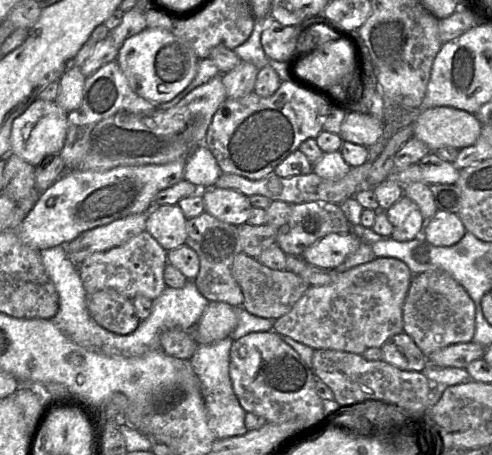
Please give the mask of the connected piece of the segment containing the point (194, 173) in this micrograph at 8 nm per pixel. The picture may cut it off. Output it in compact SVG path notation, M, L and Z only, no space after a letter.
M204 143L193 150L186 159L184 179L199 189L213 188L221 174L214 155Z

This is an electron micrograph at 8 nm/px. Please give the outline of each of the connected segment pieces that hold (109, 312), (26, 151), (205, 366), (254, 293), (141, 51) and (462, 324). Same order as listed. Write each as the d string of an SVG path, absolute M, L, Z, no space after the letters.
M103 289L87 295L87 308L95 322L116 334L131 334L141 322L132 299L113 289Z
M36 98L13 121L10 153L17 155L19 158L36 167L46 157L60 154L66 141L67 132L67 112L56 101L51 102Z
M229 336L214 344L199 345L190 359L201 385L208 413L208 425L216 439L244 435L248 431L245 425L246 411L234 393L229 375L230 349L233 341L232 337Z
M244 253L235 257L231 271L244 296L242 307L255 316L271 320L288 313L310 287L298 274L288 270L273 270Z
M147 27L123 42L116 61L136 94L153 104L162 104L171 101L193 81L199 58L170 31Z
M431 270L414 275L403 304L403 332L429 357L453 344L471 342L475 334L475 303L447 272Z

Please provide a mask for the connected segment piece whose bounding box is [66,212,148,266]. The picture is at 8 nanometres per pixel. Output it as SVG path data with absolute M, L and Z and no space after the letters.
M147 212L133 214L85 231L68 243L66 251L79 266L89 255L122 245L133 236L145 231L147 217Z

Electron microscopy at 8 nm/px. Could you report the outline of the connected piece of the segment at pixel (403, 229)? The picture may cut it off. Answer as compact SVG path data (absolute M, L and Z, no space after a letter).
M404 195L385 212L393 226L393 239L406 242L422 235L427 220L418 205L407 196Z

